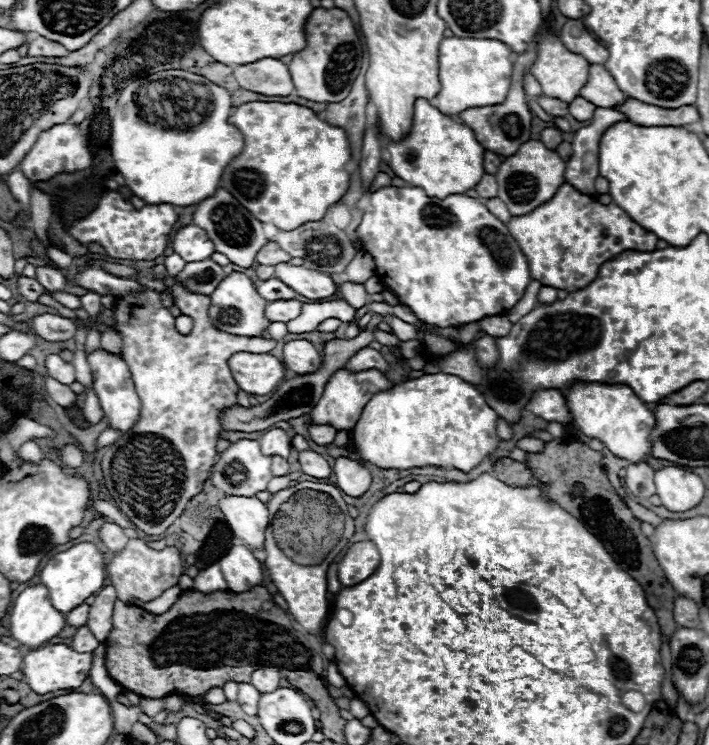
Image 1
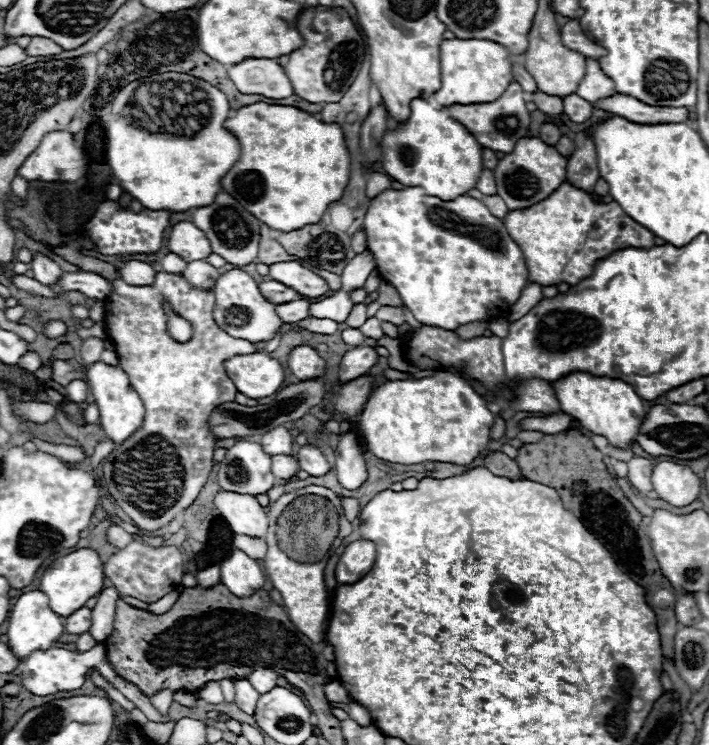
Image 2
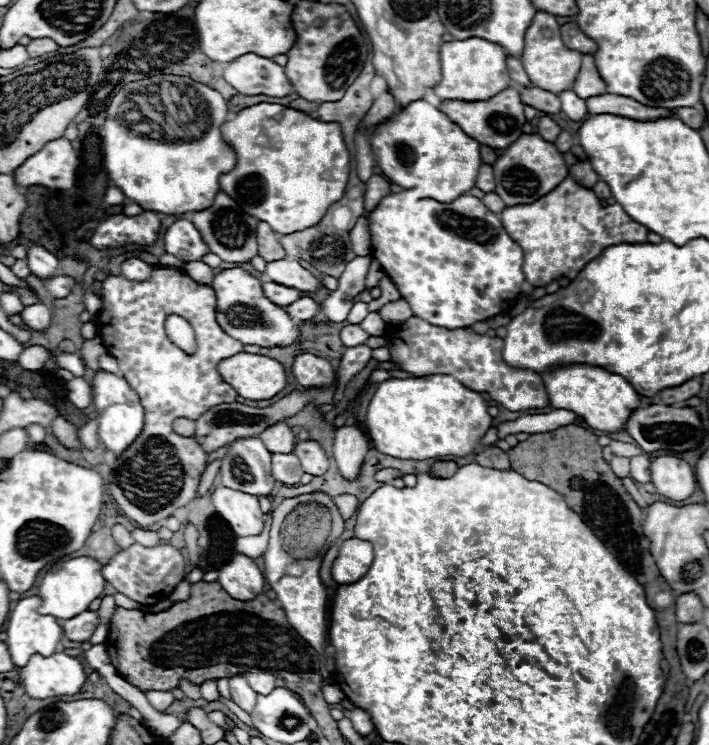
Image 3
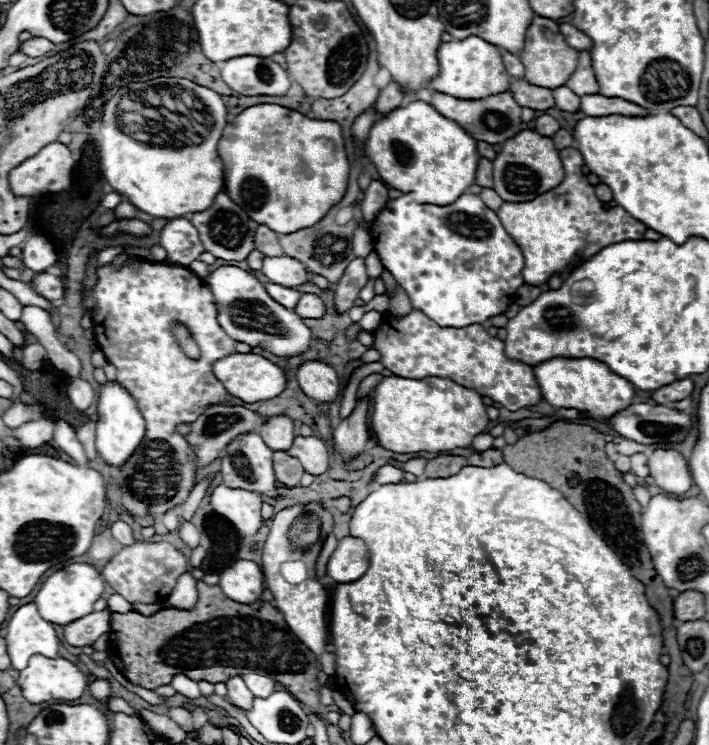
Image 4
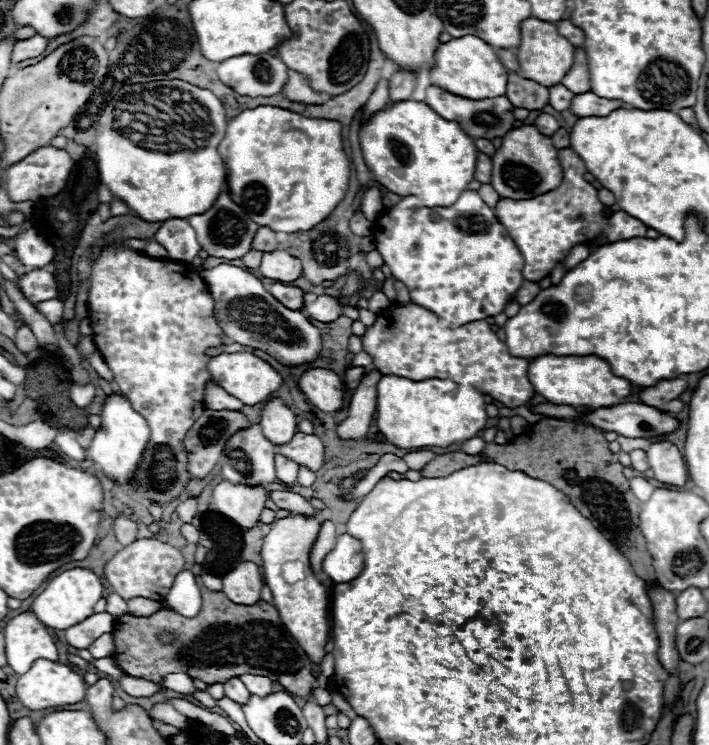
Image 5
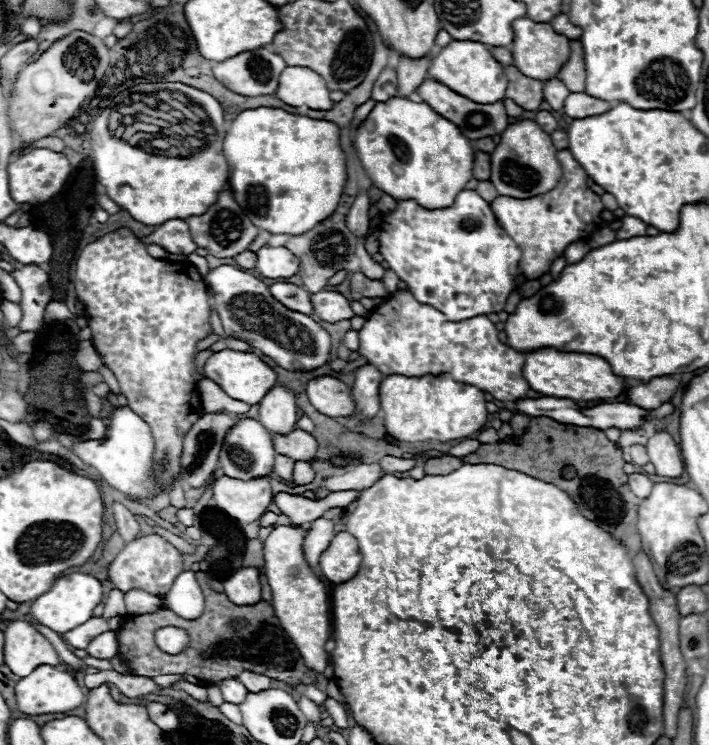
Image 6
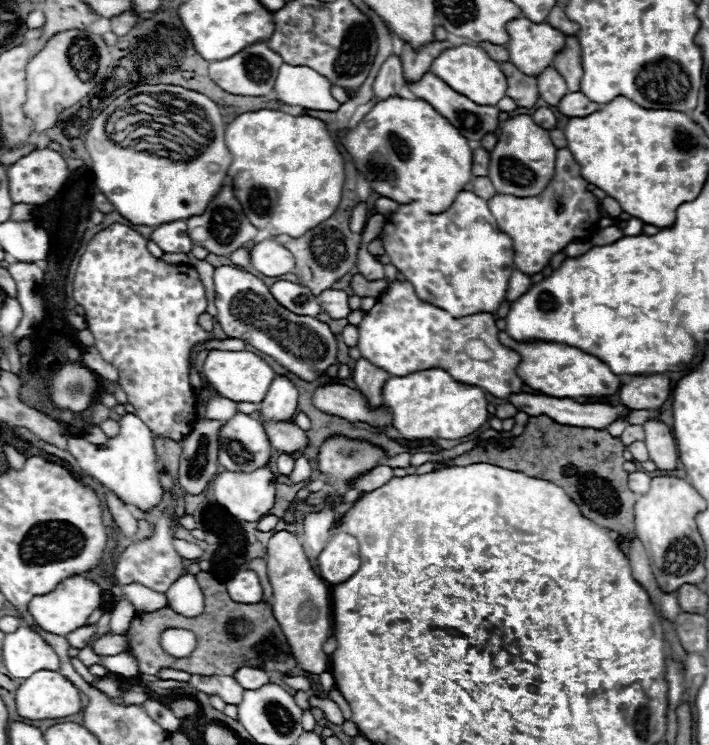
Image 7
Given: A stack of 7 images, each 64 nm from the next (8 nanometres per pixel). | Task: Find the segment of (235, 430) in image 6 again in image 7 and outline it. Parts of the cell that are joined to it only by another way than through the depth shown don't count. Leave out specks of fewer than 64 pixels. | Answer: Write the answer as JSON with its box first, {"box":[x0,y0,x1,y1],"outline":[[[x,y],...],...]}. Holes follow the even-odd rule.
{"box":[218,412,270,470],"outline":[[[236,412],[218,432],[218,462],[226,470],[256,470],[270,460],[270,448],[262,424],[242,412]]]}

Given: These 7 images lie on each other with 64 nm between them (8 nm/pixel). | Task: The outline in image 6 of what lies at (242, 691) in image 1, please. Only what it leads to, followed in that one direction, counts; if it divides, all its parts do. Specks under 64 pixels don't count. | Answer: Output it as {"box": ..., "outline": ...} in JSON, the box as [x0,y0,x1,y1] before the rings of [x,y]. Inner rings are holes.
{"box":[216,678,248,704],"outline":[[[236,678],[220,680],[216,686],[220,688],[222,698],[224,698],[226,702],[232,702],[232,704],[242,704],[244,698],[246,698],[246,692],[248,692]]]}

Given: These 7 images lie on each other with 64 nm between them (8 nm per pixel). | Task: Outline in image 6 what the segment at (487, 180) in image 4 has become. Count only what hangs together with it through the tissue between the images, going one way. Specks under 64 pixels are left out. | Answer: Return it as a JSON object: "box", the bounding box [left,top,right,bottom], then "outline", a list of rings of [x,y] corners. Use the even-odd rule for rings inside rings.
{"box":[472,150,490,180],"outline":[[[478,150],[474,154],[474,168],[472,174],[476,180],[488,180],[490,178],[490,154]]]}

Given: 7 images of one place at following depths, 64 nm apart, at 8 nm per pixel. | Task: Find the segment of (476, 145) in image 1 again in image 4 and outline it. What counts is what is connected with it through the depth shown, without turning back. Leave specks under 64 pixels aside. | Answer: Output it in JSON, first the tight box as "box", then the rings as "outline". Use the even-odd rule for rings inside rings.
{"box":[364,102,478,206],"outline":[[[408,102],[384,114],[368,132],[364,154],[374,164],[380,180],[404,194],[426,192],[426,204],[448,206],[474,184],[478,168],[476,140],[468,136],[454,120],[444,118],[426,102]]]}

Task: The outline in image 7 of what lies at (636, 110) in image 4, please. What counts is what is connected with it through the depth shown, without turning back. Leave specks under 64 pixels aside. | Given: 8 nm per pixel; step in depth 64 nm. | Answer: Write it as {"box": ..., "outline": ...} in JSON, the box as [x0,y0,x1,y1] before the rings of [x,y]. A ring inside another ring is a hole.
{"box":[558,92,600,118],"outline":[[[570,92],[558,102],[558,110],[570,118],[582,118],[600,110],[600,104],[590,102],[582,92]]]}

